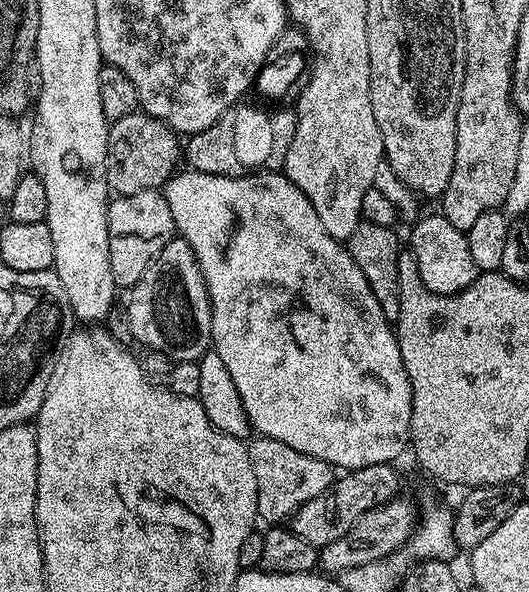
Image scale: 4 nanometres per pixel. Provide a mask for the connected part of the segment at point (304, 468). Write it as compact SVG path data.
M257 437L248 444L248 449L257 482L257 514L262 520L266 519L266 524L284 524L301 506L311 501L311 497L319 497L319 493L326 491L334 481L335 471L329 464L319 461L319 457L307 457L307 453L299 453L299 449L283 445L283 441Z

